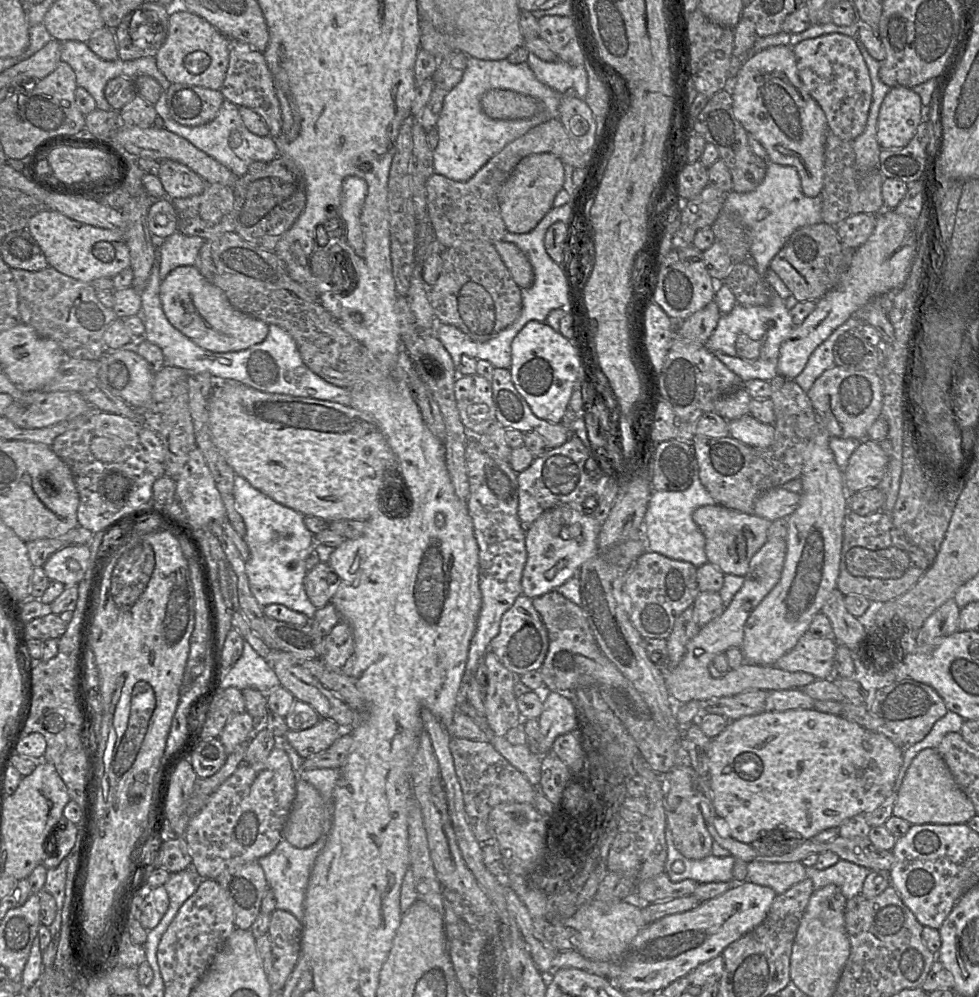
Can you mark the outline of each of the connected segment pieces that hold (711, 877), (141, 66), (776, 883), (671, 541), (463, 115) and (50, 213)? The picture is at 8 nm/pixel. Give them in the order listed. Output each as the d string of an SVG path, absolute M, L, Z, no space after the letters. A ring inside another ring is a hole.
M666 821L667 860L665 873L672 882L691 879L697 883L729 882L733 879L733 867L736 859L716 841L712 845L712 854L691 860L683 856L675 847L673 836Z
M67 40L60 43L60 58L61 61L66 62L74 71L77 86L86 89L94 98L96 107L104 111L114 110L104 95L104 88L110 79L123 76L134 80L139 75L148 75L153 77L161 85L163 91L166 91L171 84L157 68L153 56L133 60L121 60L119 58L115 60L104 60L91 51L86 42Z
M763 862L747 863L746 880L757 885L772 888L782 894L806 878L806 867L802 862Z
M695 457L693 458L692 482L686 490L656 491L651 488L643 523L647 549L673 560L689 562L696 568L704 565L708 562L705 554L705 537L693 521L692 514L699 507L715 504L715 500L701 483Z
M469 57L461 81L444 98L436 124L438 145L433 150L434 173L458 182L469 180L507 144L539 124L558 118L562 97L562 94L541 83L527 62L512 64L507 58L482 60ZM492 89L511 90L532 96L542 103L542 109L530 118L491 119L482 110L480 99L486 91Z
M51 209L34 214L27 229L42 250L48 266L83 283L91 284L99 278L113 278L130 267L128 246L122 234L113 230L85 224Z

